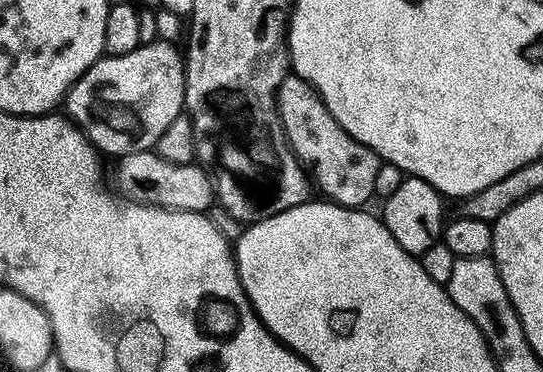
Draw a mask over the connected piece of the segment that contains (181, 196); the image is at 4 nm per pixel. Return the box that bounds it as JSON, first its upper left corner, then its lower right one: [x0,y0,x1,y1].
[113,149,216,214]

